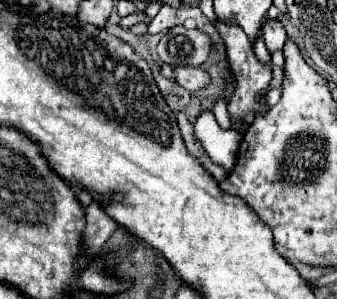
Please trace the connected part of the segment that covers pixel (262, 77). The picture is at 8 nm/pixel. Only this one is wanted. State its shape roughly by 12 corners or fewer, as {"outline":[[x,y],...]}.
{"outline":[[213,21],[237,79],[229,115],[265,113],[271,83],[249,37],[235,23]]}

